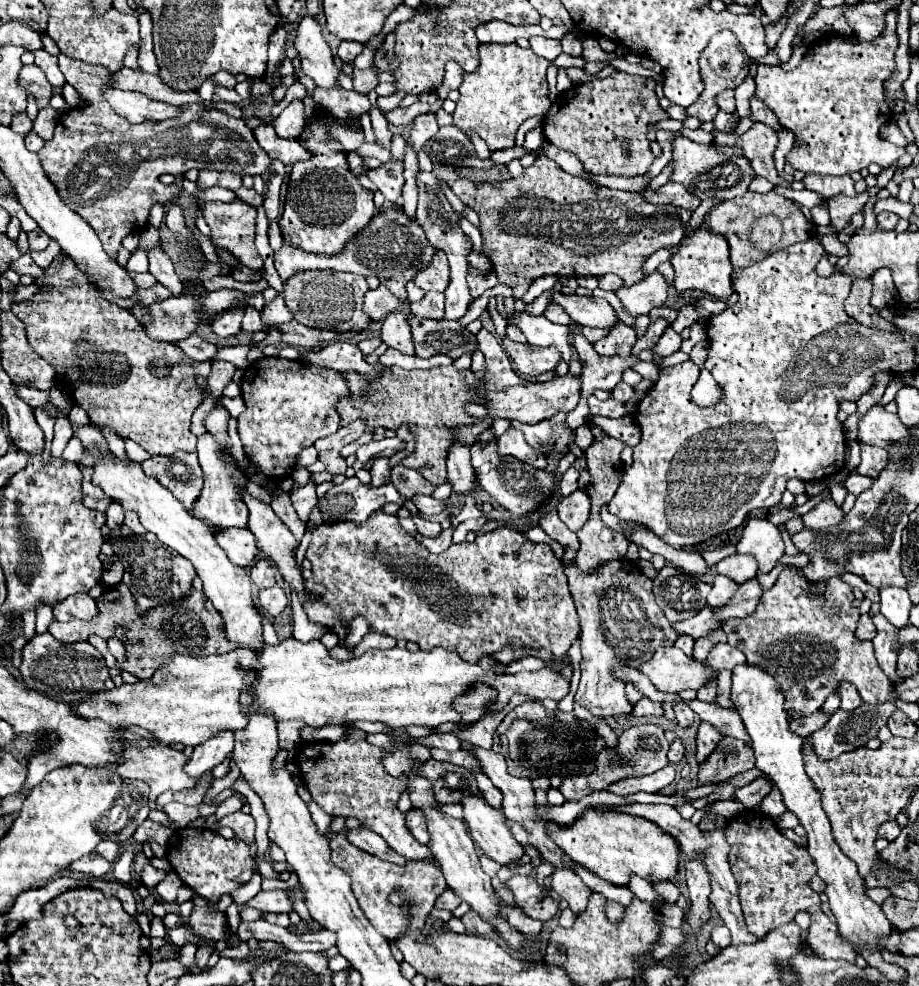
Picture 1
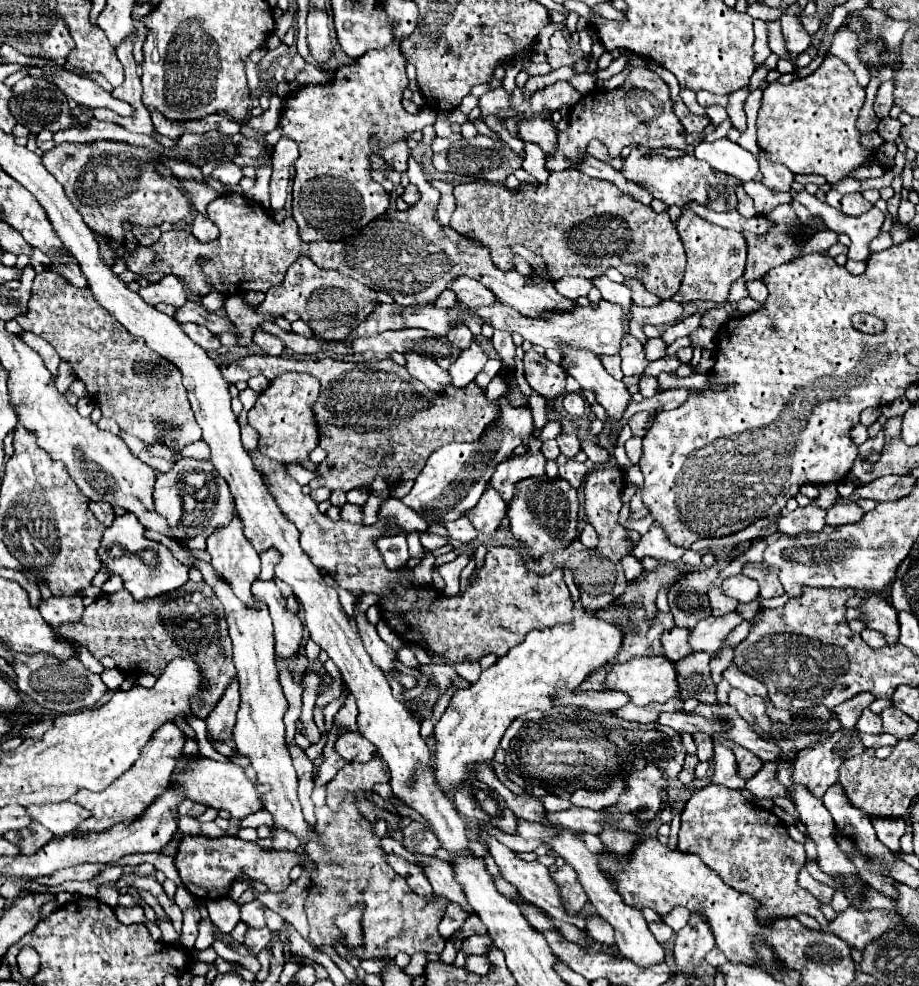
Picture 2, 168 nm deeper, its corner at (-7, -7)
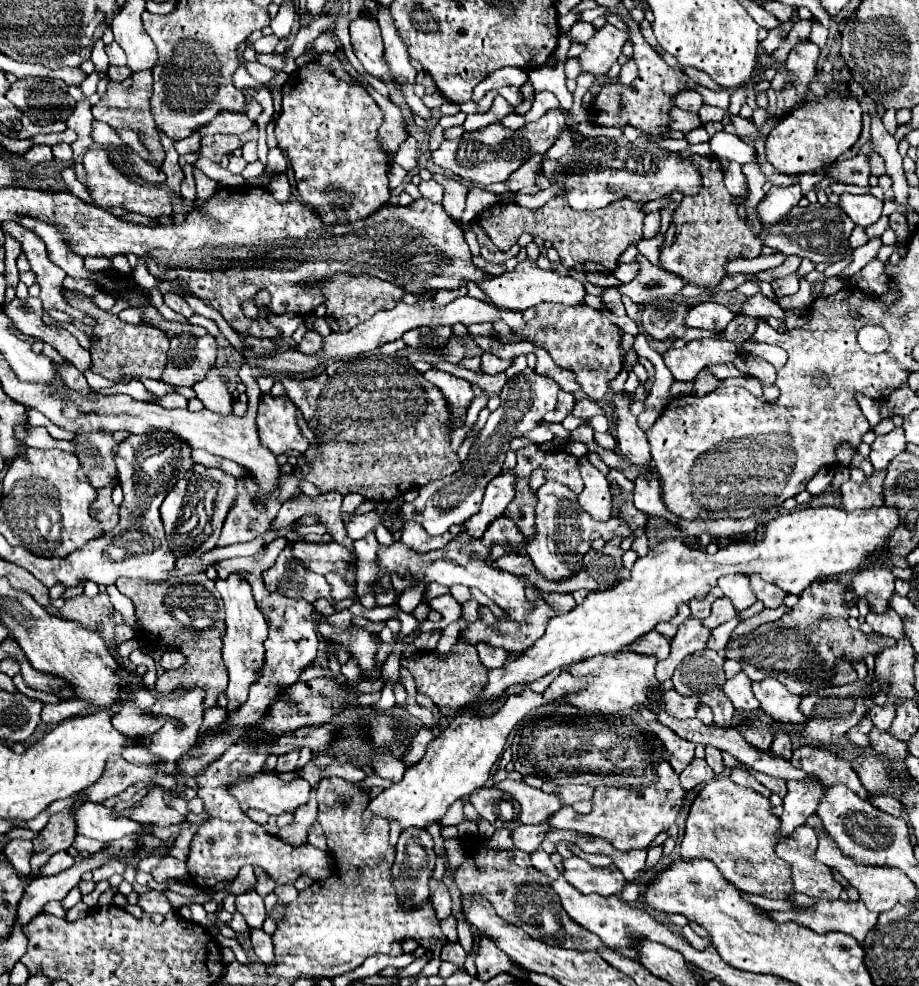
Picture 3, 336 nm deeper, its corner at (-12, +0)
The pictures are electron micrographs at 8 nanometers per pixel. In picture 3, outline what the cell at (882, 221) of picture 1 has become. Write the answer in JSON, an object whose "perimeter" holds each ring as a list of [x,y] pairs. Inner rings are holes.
{"perimeter":[[[870,238],[868,244],[856,248],[850,266],[846,266],[846,268],[840,272],[840,278],[842,278],[842,276],[844,276],[844,278],[852,278],[854,274],[858,274],[858,272],[860,272],[860,270],[862,270],[862,268],[872,260],[872,258],[876,258],[880,246],[882,246],[880,238]]]}

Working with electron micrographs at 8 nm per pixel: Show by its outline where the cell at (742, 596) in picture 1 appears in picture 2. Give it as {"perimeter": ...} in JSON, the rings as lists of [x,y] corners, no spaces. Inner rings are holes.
{"perimeter":[[[731,611],[723,617],[707,617],[703,619],[695,629],[691,629],[691,647],[693,651],[715,651],[727,633],[731,633],[739,623],[743,623],[743,617],[739,611]]]}

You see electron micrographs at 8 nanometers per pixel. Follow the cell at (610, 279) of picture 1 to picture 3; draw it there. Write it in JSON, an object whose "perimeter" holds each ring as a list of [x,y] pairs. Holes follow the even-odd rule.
{"perimeter":[[[694,156],[696,168],[702,174],[702,190],[696,196],[684,196],[680,206],[672,214],[676,226],[676,242],[662,250],[662,268],[682,276],[688,284],[698,284],[708,290],[720,284],[724,278],[724,264],[728,254],[742,258],[760,256],[762,242],[756,238],[748,224],[736,216],[734,196],[724,186],[724,172],[714,156]]]}

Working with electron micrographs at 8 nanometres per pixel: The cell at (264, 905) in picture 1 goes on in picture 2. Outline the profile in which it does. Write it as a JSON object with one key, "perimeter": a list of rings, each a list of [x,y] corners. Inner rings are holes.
{"perimeter":[[[251,901],[241,905],[241,919],[249,927],[265,927],[265,905],[261,901]]]}

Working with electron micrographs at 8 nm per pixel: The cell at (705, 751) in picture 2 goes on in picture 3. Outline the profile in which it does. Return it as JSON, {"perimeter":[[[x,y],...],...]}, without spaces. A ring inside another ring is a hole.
{"perimeter":[[[708,746],[706,748],[706,764],[714,770],[714,774],[720,774],[724,770],[724,764],[722,764],[722,752],[718,748],[712,748]]]}

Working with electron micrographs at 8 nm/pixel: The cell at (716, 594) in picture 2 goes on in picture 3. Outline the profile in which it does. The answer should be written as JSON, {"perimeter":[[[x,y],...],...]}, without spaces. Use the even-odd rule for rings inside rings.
{"perimeter":[[[724,596],[724,598],[714,600],[714,604],[712,604],[712,614],[710,614],[708,618],[704,618],[702,624],[704,624],[706,628],[714,630],[716,626],[720,626],[720,624],[724,624],[724,622],[728,622],[728,620],[732,620],[732,618],[736,618],[736,610],[732,608],[732,602]]]}

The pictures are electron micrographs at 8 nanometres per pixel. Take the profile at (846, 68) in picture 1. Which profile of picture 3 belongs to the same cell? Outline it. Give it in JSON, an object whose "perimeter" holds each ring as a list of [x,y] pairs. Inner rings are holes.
{"perimeter":[[[828,92],[826,98],[816,102],[804,102],[796,106],[786,118],[778,120],[766,140],[766,156],[770,162],[786,174],[816,172],[836,162],[840,154],[850,150],[862,132],[862,110],[856,98]]]}

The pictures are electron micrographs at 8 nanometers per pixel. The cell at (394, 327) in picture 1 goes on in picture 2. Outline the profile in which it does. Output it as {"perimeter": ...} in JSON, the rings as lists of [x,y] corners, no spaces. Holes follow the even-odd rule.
{"perimeter":[[[405,351],[407,371],[411,377],[423,381],[431,391],[443,391],[451,383],[451,377],[445,369],[441,369],[435,361],[427,359],[427,355],[419,355],[415,351]]]}

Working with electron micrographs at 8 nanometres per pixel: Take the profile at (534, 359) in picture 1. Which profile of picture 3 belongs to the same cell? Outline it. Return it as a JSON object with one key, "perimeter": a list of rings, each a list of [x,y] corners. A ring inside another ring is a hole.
{"perimeter":[[[560,390],[560,396],[558,396],[558,404],[552,412],[548,412],[544,416],[544,422],[562,422],[574,408],[574,396],[570,392],[564,392]]]}

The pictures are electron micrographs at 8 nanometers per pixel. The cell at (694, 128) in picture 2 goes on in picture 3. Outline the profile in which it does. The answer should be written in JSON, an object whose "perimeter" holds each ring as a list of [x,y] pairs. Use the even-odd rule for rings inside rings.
{"perimeter":[[[672,108],[670,110],[670,122],[668,122],[668,128],[670,130],[680,130],[680,132],[690,132],[694,128],[700,126],[700,118],[698,114],[694,112],[684,112],[680,108]]]}

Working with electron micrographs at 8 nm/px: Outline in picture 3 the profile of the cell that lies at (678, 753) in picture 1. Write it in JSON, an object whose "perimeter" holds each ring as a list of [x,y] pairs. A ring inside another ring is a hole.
{"perimeter":[[[692,760],[692,764],[688,764],[688,768],[684,768],[684,772],[680,774],[680,784],[682,788],[688,792],[692,788],[696,788],[698,784],[710,782],[714,778],[714,772],[710,770],[710,766],[704,760]]]}

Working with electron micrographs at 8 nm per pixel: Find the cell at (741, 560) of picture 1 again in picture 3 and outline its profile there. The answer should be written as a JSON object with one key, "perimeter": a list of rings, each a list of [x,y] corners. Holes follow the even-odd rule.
{"perimeter":[[[724,576],[724,580],[720,580],[720,590],[732,600],[734,608],[746,610],[748,606],[752,606],[756,602],[756,598],[752,596],[750,590],[750,580],[746,576]]]}

